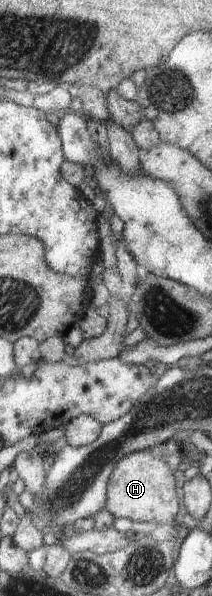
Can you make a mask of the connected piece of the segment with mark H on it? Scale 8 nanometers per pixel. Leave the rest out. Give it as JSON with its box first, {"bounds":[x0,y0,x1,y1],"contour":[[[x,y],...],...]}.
{"bounds":[107,448,179,525],"contour":[[[151,448],[131,452],[123,456],[115,466],[108,483],[107,510],[115,517],[137,522],[172,525],[179,513],[177,479],[165,457],[155,455]]]}

